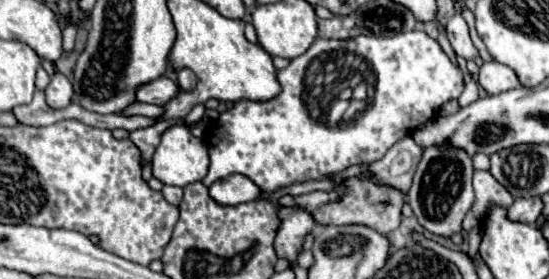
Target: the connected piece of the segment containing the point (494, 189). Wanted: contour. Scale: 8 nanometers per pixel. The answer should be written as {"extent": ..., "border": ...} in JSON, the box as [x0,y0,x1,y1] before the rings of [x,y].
{"extent":[463,171,513,231],"border":[[[475,171],[473,175],[473,189],[475,189],[475,203],[467,211],[467,217],[463,219],[463,229],[471,231],[477,227],[483,217],[491,211],[491,207],[509,207],[513,203],[513,197],[509,191],[495,181],[495,177],[489,171]]]}

